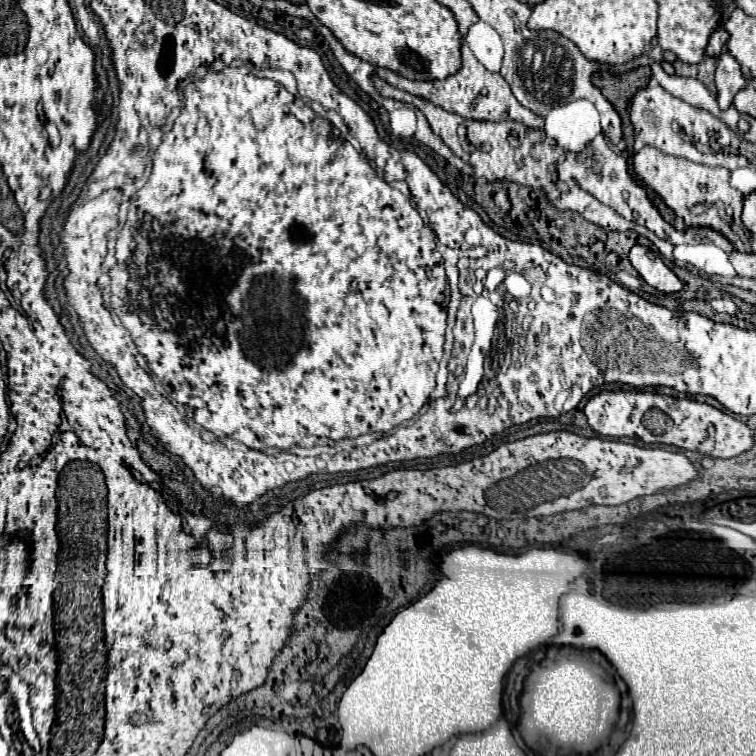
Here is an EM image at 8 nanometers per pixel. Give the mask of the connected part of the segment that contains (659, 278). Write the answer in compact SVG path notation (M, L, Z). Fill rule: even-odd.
M634 245L628 253L628 259L632 263L632 267L642 275L642 279L652 285L658 291L664 293L676 293L682 289L680 279L664 265L664 261L650 251L648 247L642 245Z

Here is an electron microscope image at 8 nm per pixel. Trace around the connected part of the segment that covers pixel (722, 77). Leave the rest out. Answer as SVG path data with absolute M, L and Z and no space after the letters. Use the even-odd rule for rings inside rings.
M724 51L718 59L714 81L716 81L716 89L718 89L720 109L728 109L732 105L734 95L746 87L746 79L742 77L740 65L736 63L736 59L732 59L732 55L728 51Z

